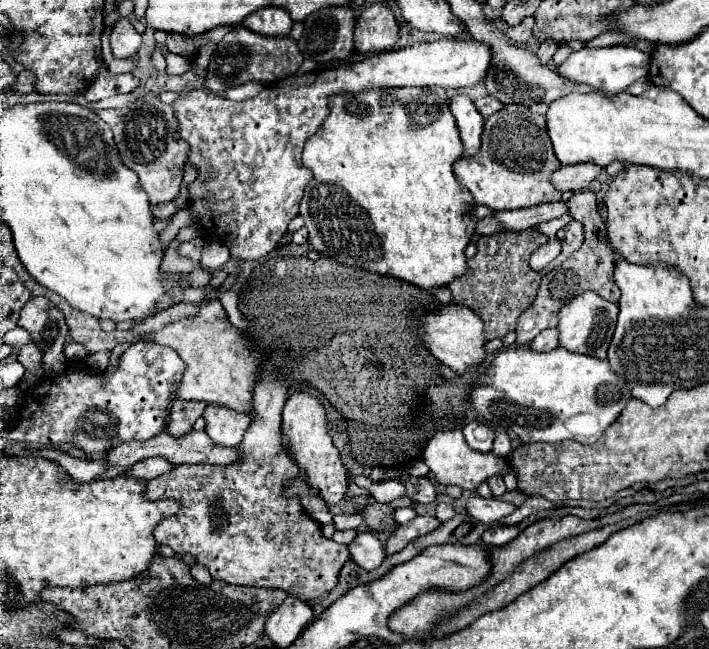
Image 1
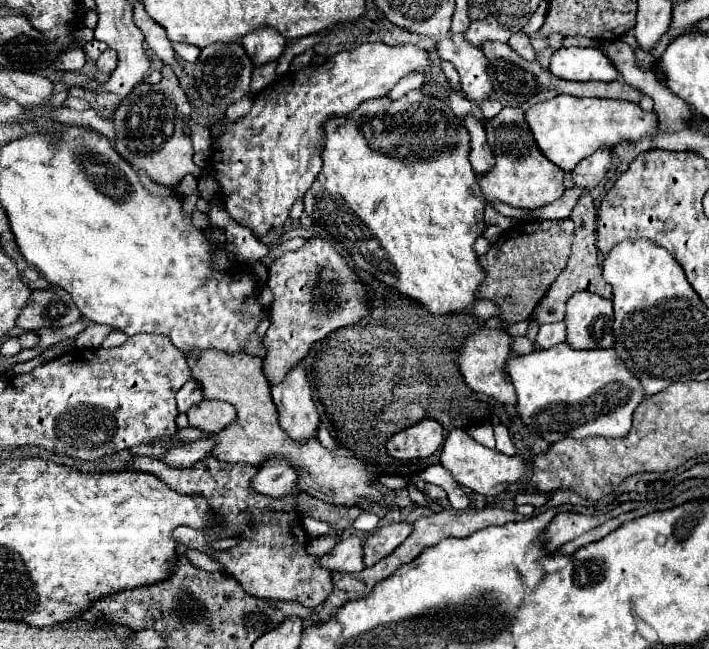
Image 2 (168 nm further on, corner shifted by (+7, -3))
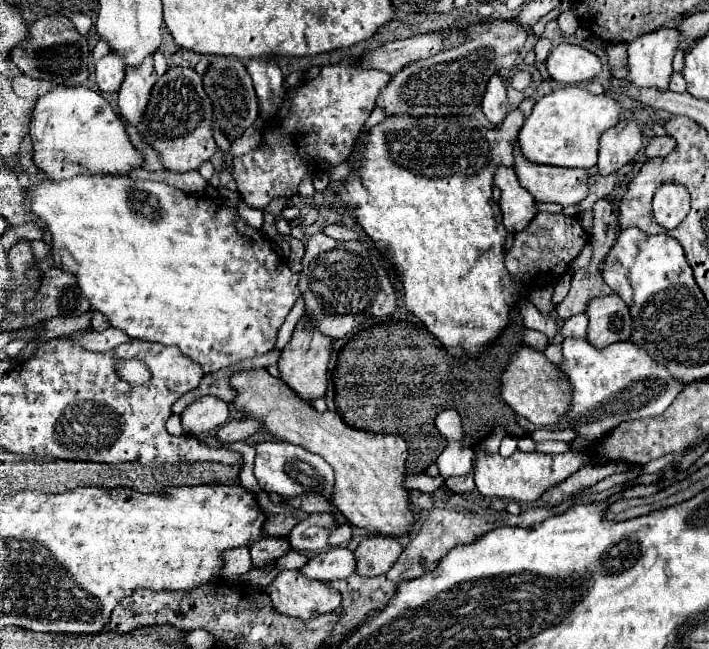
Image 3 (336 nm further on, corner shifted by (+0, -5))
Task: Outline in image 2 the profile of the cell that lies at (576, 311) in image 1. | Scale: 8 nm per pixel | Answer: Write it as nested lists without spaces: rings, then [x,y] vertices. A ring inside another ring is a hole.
[[[577,291],[567,301],[565,311],[567,345],[571,349],[613,347],[613,305],[591,291]]]

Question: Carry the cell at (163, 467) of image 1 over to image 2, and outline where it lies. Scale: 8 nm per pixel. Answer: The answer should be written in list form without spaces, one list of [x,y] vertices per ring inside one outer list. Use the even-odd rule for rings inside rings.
[[[203,439],[203,441],[187,443],[181,447],[173,447],[161,457],[161,463],[165,463],[167,467],[191,467],[211,451],[211,445],[213,441]]]

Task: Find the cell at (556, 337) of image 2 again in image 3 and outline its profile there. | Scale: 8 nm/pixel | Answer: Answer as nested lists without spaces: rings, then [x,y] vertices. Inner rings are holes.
[[[580,313],[576,317],[570,317],[568,321],[564,321],[560,333],[564,337],[584,337],[588,331],[588,315]]]

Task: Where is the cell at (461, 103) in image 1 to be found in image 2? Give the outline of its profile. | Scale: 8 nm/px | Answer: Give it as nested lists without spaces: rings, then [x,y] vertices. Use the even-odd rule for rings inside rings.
[[[467,115],[463,117],[463,125],[465,129],[469,131],[469,137],[471,137],[471,153],[469,153],[469,161],[475,169],[477,175],[489,171],[489,167],[493,167],[493,153],[487,145],[487,139],[485,139],[485,129],[483,129],[483,123],[479,123],[475,117]]]

